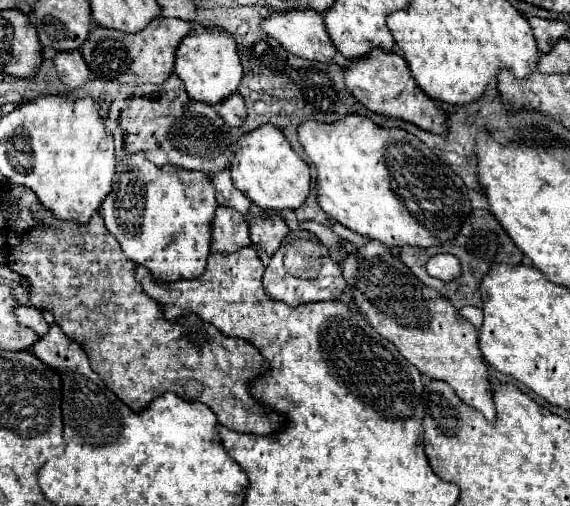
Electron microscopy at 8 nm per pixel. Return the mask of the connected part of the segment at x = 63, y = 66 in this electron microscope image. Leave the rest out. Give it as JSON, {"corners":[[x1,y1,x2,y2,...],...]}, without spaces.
{"corners":[[60,52,54,58,60,80,72,90,84,86,90,80,90,70,80,52]]}

